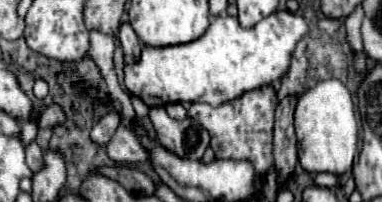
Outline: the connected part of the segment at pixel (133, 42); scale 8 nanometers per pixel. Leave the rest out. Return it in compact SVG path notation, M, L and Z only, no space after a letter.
M122 23L120 33L118 33L118 39L120 39L120 43L122 43L126 63L128 63L128 65L132 65L134 61L138 61L140 51L142 51L142 47L144 47L144 45L142 45L142 43L140 43L140 39L136 37L134 29L130 27L130 23Z

